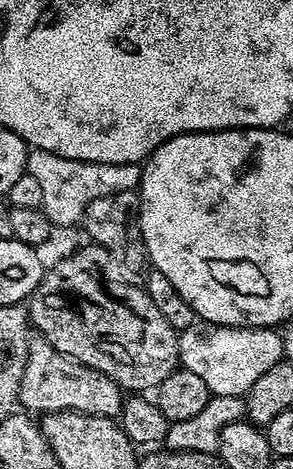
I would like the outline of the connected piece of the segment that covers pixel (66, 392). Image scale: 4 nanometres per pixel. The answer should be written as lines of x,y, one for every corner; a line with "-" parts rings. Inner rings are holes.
29,337
26,372
22,372
19,401
19,405
29,415
43,416
73,410
79,414
95,414
97,418
116,420
120,417
125,397
125,391
114,380
110,380
110,376
86,364
75,362
70,356
58,352
54,344
42,337

